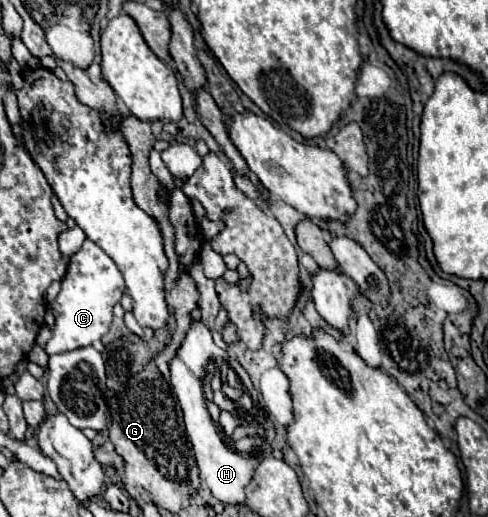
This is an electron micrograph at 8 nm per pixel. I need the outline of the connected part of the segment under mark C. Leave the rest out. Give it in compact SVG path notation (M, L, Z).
M85 239L83 247L71 257L67 273L61 279L61 291L51 303L55 313L55 329L49 343L45 345L45 351L63 353L99 343L111 327L113 307L119 303L123 291L125 283L115 263L93 241Z

